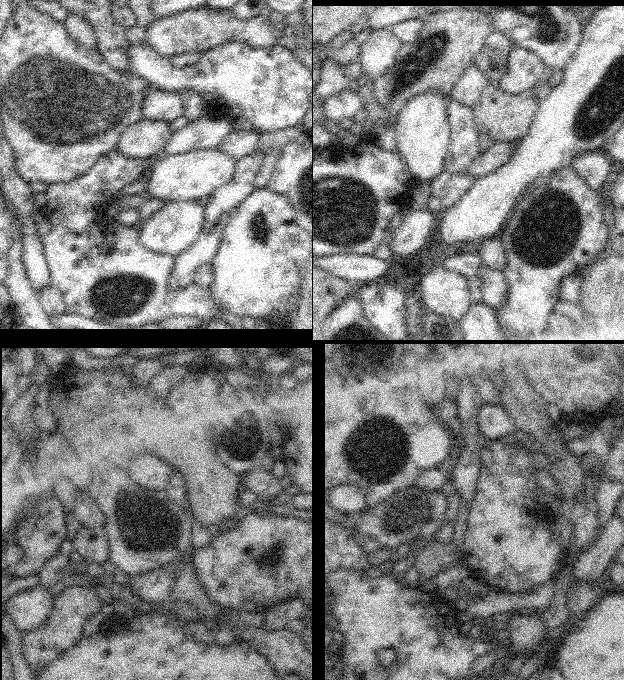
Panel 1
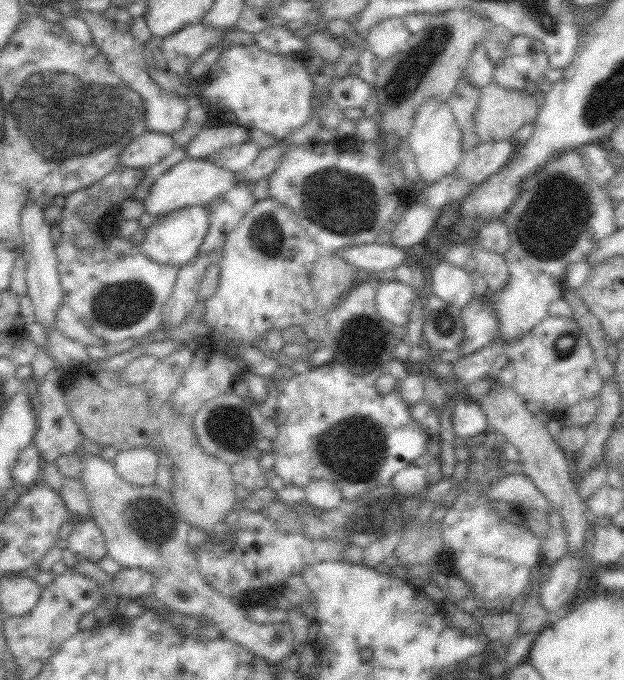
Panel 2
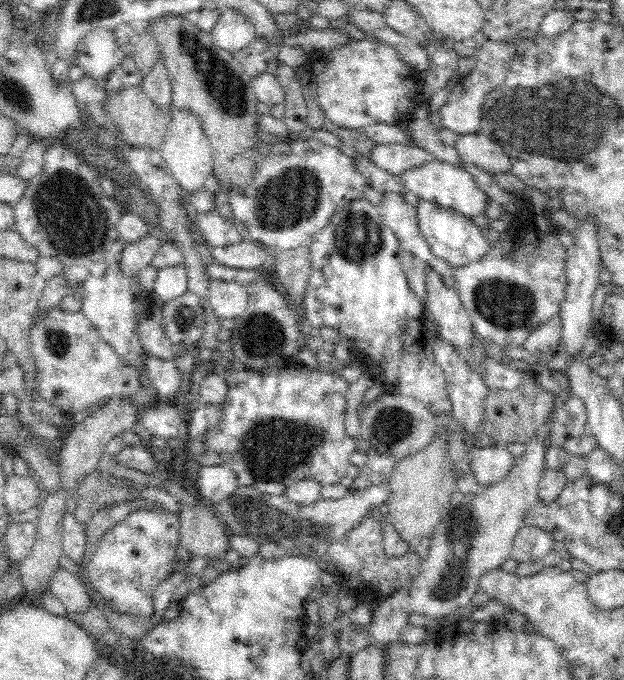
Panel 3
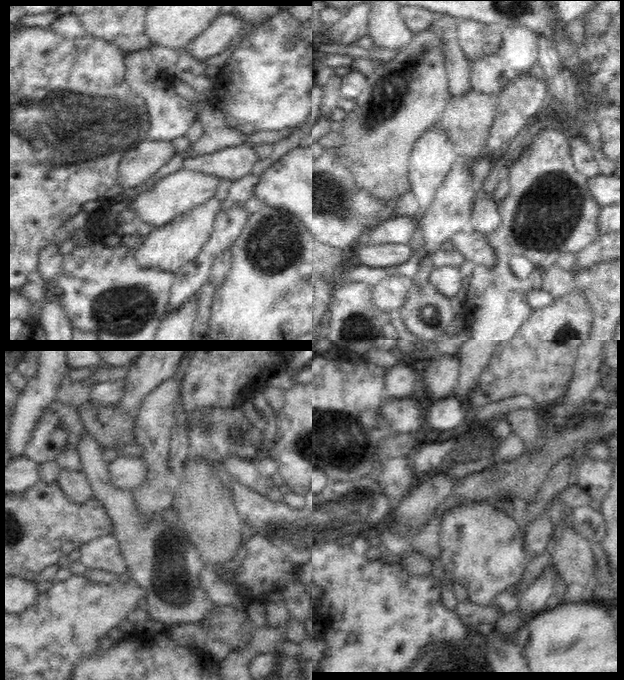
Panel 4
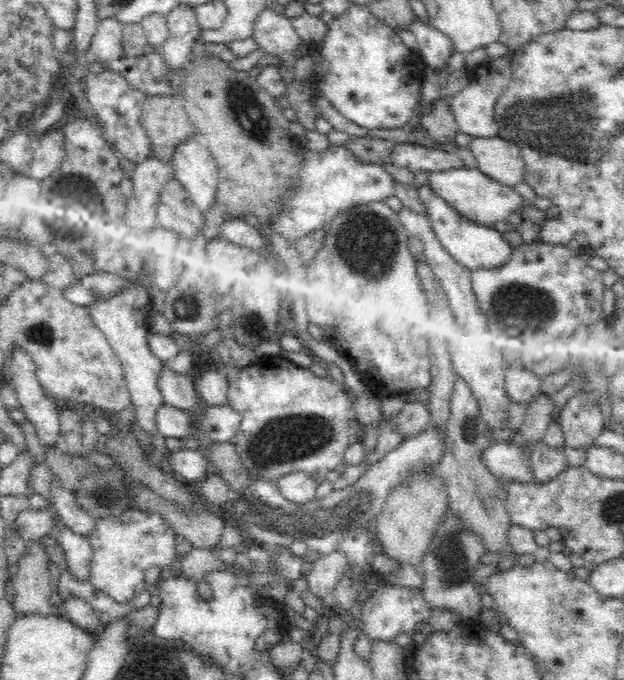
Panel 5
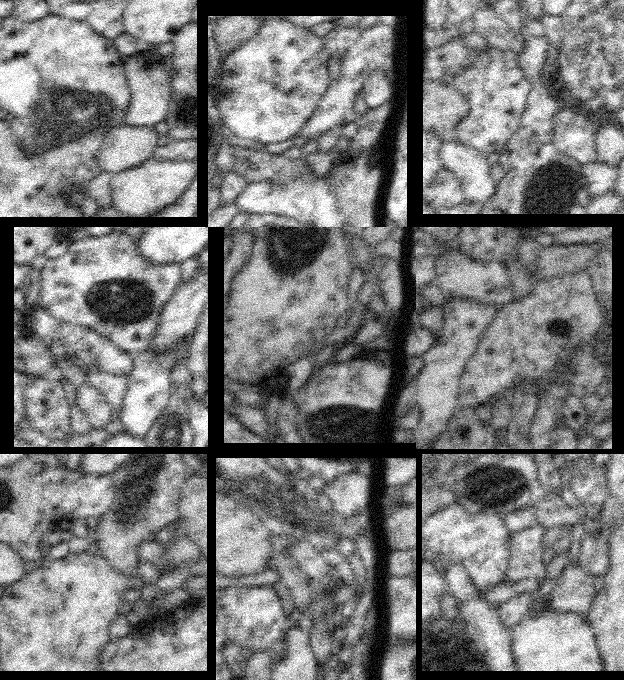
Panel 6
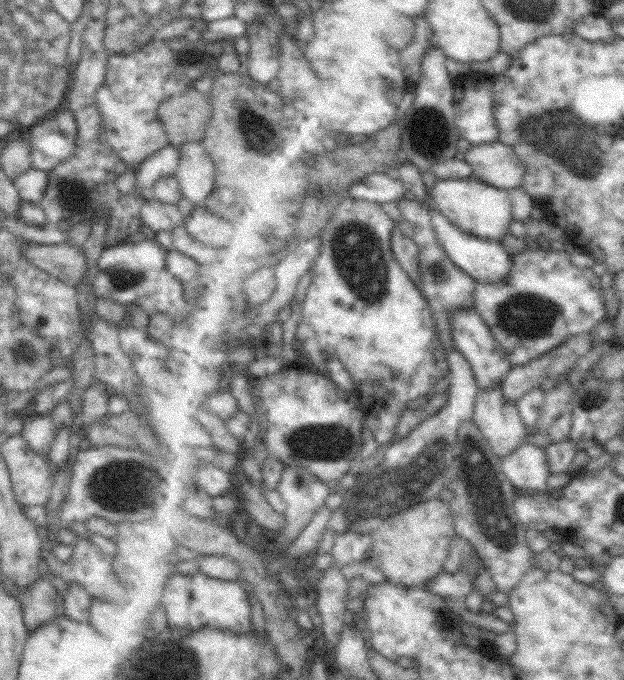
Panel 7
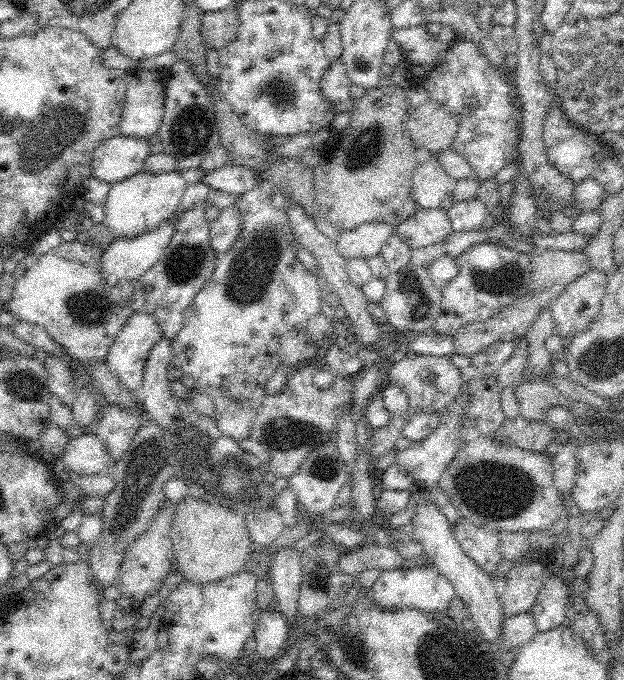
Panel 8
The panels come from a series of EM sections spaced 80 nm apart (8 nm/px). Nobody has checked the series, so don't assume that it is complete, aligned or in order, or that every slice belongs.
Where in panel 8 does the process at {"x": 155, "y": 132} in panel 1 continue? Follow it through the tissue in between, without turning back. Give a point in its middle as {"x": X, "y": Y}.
{"x": 122, "y": 157}

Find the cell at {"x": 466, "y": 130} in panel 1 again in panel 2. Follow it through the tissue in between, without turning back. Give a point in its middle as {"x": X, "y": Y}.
{"x": 465, "y": 96}

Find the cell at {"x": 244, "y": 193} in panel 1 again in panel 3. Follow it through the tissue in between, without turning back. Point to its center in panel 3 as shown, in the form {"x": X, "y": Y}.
{"x": 400, "y": 217}

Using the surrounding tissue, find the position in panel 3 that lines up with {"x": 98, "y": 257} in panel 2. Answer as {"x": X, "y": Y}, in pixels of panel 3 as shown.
{"x": 525, "y": 257}

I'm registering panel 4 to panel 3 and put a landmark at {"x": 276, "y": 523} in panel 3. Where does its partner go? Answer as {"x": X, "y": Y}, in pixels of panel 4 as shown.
{"x": 339, "y": 514}

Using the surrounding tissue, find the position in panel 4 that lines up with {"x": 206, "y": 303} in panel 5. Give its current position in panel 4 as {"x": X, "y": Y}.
{"x": 405, "y": 307}

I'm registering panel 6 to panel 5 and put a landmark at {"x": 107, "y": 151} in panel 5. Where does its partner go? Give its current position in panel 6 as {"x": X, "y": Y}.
{"x": 518, "y": 136}

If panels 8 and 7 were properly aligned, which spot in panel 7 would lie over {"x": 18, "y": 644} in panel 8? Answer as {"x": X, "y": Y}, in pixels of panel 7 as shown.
{"x": 602, "y": 651}

